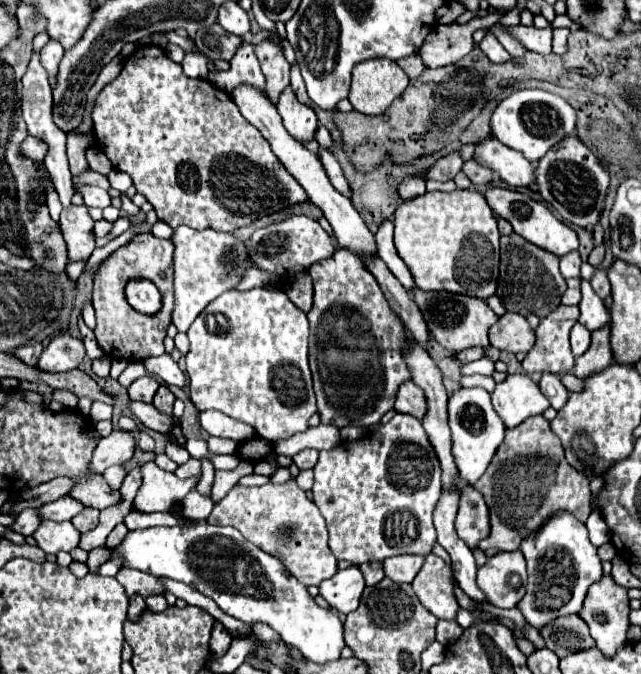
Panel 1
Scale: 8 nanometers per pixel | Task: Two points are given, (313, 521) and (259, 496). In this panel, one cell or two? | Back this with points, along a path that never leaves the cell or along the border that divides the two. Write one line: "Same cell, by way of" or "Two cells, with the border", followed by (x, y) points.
Same cell, by way of (285, 505)

